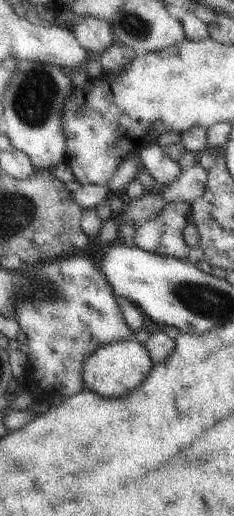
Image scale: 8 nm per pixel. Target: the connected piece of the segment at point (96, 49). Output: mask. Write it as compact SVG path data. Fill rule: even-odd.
M92 16L82 17L71 25L71 28L86 55L98 57L115 42L112 26L105 19Z

